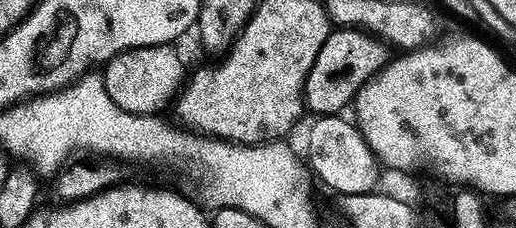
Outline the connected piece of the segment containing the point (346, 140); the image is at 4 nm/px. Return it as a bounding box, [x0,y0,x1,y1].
[301,114,381,194]

